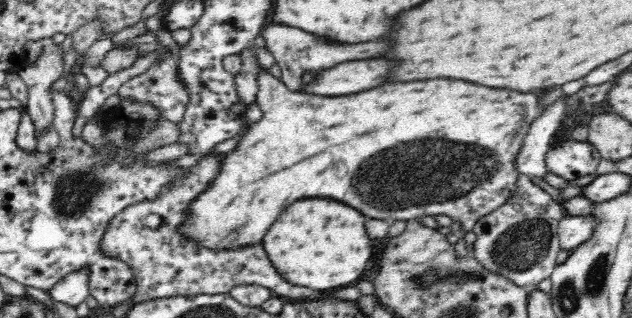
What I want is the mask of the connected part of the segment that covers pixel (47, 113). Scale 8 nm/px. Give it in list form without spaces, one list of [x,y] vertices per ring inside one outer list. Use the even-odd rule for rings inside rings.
[[[44,42],[43,54],[39,57],[37,62],[32,65],[27,65],[19,72],[20,77],[24,80],[28,88],[28,107],[26,110],[34,124],[35,140],[39,142],[38,138],[47,130],[53,127],[54,124],[54,106],[52,103],[52,92],[49,91],[51,84],[59,78],[65,78],[63,75],[63,52],[61,46],[53,43]]]

